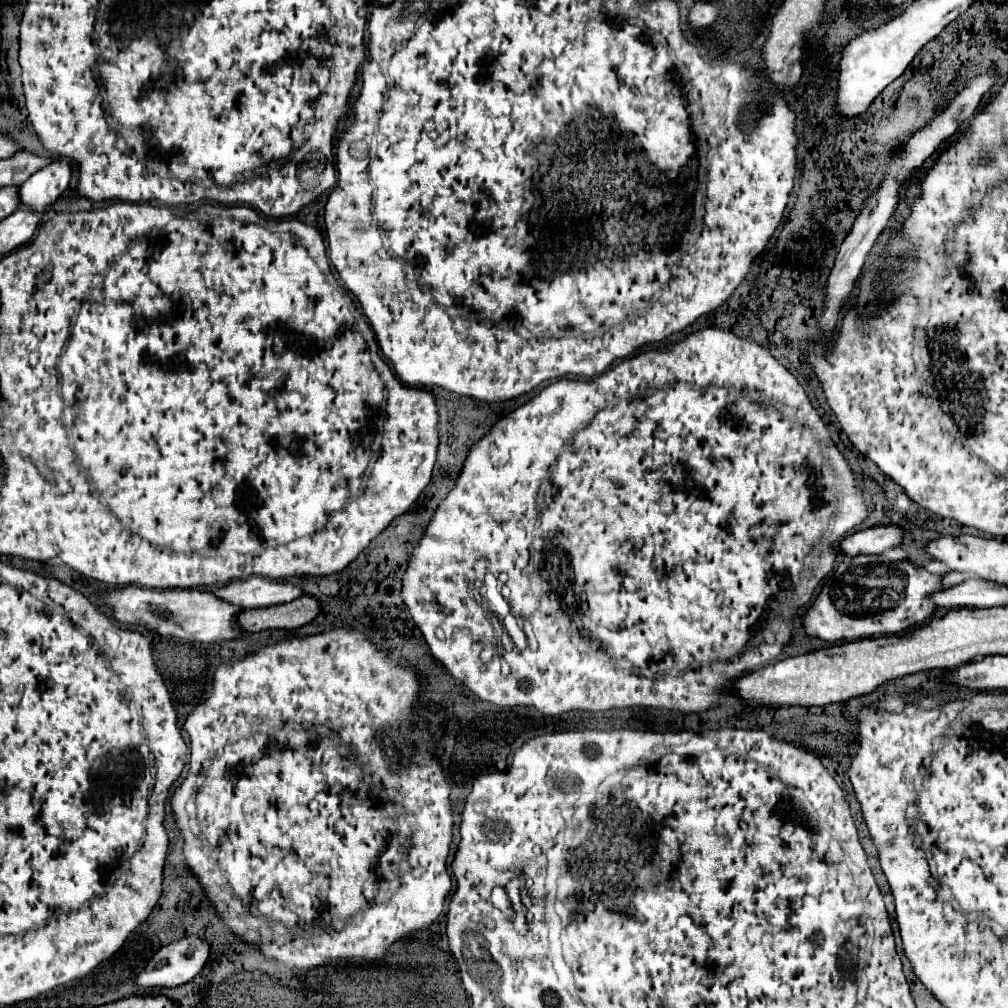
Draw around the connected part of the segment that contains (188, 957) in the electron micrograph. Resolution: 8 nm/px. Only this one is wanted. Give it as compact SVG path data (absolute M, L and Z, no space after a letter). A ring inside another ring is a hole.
M185 937L159 949L147 967L137 975L135 987L179 987L189 983L207 963L209 945L199 937Z

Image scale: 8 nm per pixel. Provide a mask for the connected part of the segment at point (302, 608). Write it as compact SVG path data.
M299 597L291 603L263 607L263 609L243 609L237 615L237 627L243 633L259 633L265 629L297 629L315 619L319 613L319 603L313 597Z

